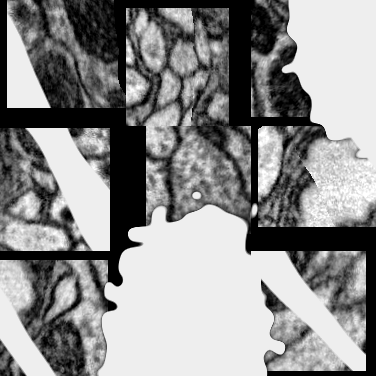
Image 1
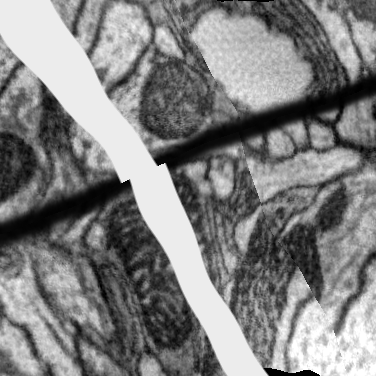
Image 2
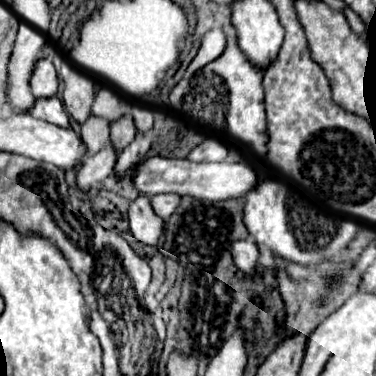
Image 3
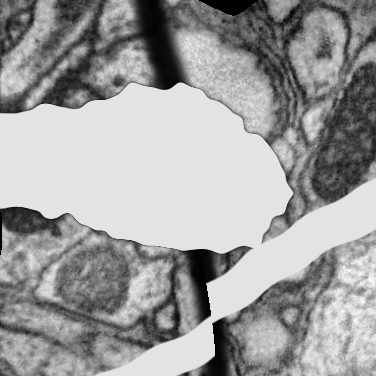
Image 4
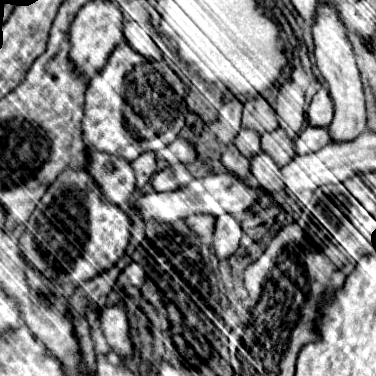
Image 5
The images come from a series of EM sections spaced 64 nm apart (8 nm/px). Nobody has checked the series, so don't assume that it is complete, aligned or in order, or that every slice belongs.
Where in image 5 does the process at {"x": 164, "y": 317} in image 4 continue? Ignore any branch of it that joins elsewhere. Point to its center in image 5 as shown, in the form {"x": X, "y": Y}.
{"x": 132, "y": 275}

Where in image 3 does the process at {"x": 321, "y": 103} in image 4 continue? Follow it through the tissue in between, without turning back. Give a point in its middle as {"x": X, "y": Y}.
{"x": 50, "y": 110}

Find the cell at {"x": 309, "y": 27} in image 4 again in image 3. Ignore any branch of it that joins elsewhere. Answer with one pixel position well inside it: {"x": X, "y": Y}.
{"x": 45, "y": 84}

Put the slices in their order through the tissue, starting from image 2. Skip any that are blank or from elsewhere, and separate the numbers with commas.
2, 5, 3, 1, 4

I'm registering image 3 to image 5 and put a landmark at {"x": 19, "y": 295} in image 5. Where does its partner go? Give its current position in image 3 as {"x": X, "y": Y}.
{"x": 354, "y": 270}

